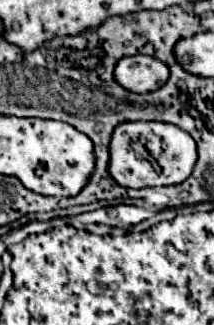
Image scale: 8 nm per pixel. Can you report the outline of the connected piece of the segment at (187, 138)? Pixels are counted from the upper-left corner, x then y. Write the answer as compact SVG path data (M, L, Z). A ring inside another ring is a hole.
M124 122L114 130L108 170L124 188L170 186L184 182L192 174L196 158L198 152L194 138L178 126L162 122Z

